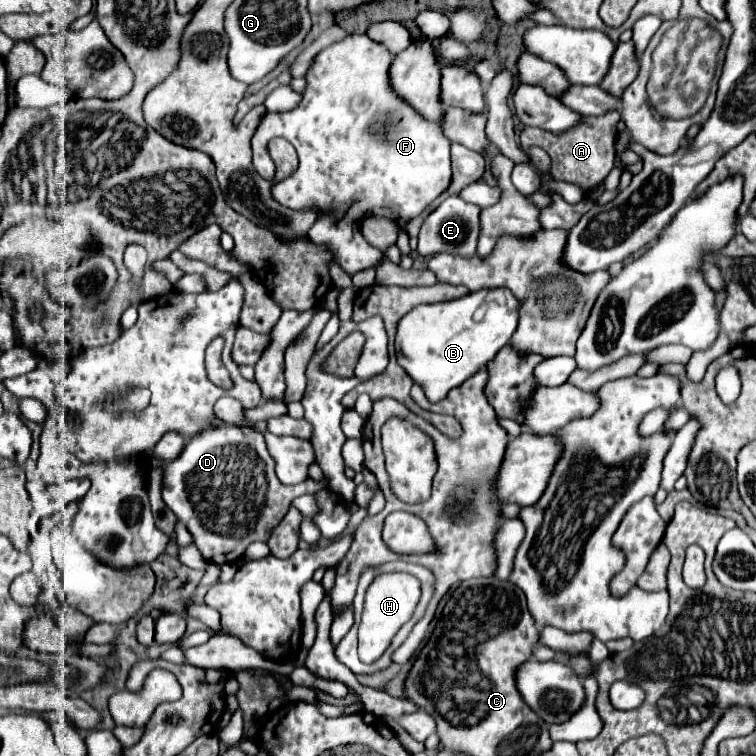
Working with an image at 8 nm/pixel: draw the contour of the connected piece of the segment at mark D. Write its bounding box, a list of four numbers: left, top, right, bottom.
[146,426,328,564]

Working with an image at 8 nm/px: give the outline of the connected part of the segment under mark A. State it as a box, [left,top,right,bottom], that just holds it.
[520,110,620,192]

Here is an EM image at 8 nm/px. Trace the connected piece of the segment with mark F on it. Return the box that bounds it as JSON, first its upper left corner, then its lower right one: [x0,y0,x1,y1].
[252,34,452,276]

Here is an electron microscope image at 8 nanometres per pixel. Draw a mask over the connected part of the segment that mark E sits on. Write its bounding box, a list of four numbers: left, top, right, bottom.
[418,196,478,256]

